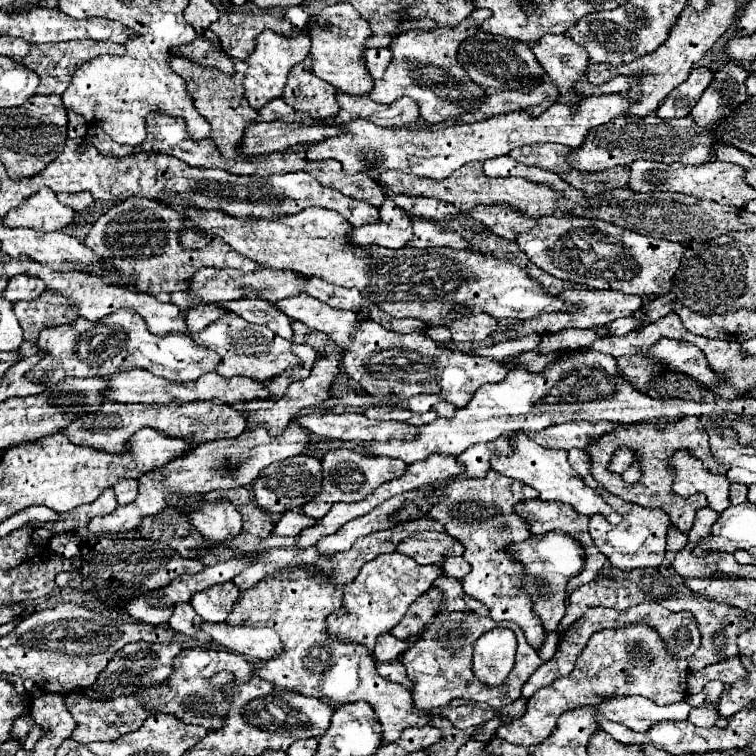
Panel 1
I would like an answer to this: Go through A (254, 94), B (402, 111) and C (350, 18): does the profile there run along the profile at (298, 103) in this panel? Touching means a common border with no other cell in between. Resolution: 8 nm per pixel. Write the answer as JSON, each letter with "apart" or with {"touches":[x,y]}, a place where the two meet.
{"A":{"touches":[289,74]},"B":{"touches":[338,104]},"C":{"touches":[318,76]}}

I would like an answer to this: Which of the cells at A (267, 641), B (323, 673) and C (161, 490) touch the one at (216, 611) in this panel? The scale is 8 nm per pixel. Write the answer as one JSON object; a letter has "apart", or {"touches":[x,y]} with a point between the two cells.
{"A":{"touches":[214,622]},"B":{"touches":[233,606]},"C":"apart"}

